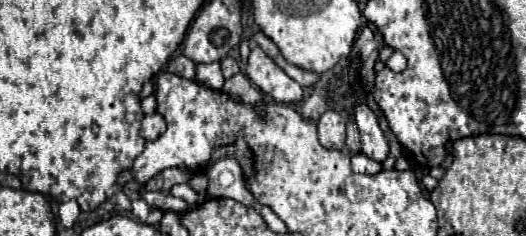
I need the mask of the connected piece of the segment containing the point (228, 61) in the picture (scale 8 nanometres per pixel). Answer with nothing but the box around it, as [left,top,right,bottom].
[220,56,240,78]

